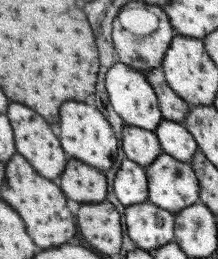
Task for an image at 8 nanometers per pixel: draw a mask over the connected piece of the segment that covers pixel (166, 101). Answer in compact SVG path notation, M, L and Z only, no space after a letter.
M160 67L150 69L145 73L145 79L157 98L161 117L164 120L182 124L190 106L179 96L176 96L176 93L166 84L162 69Z

